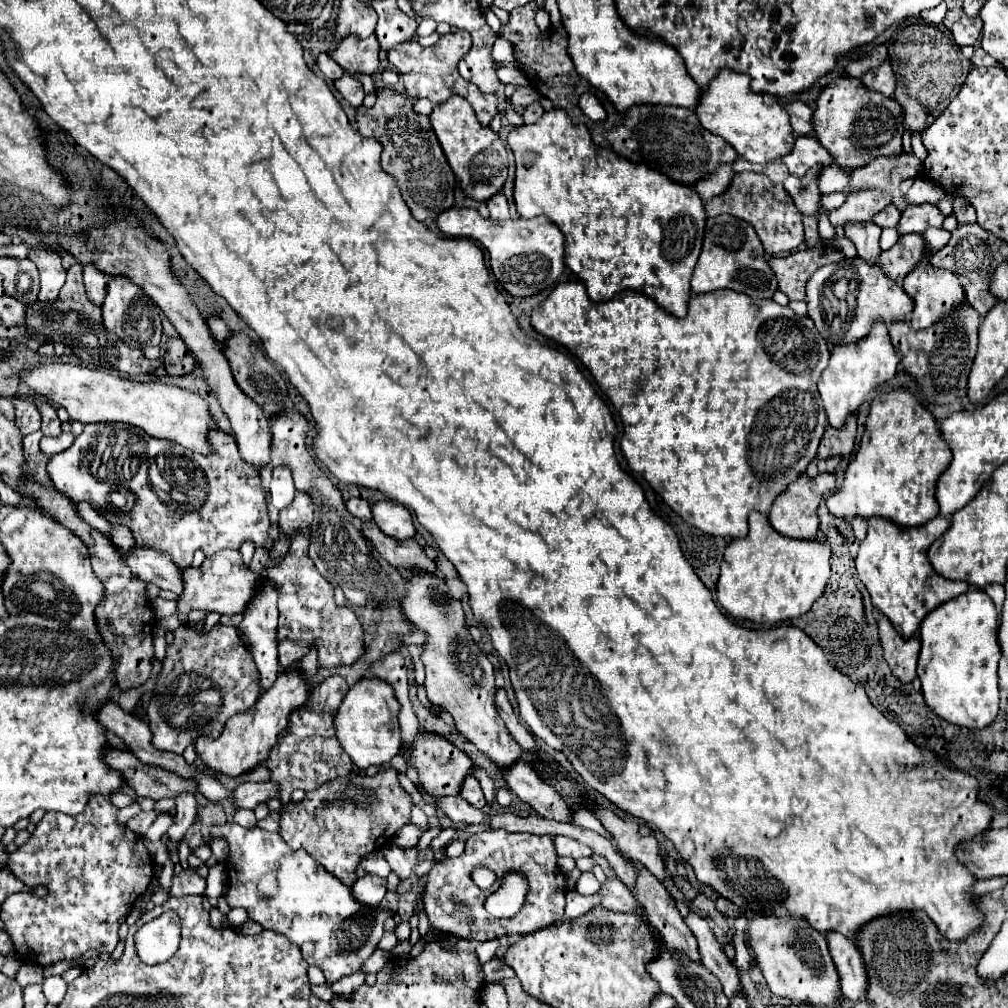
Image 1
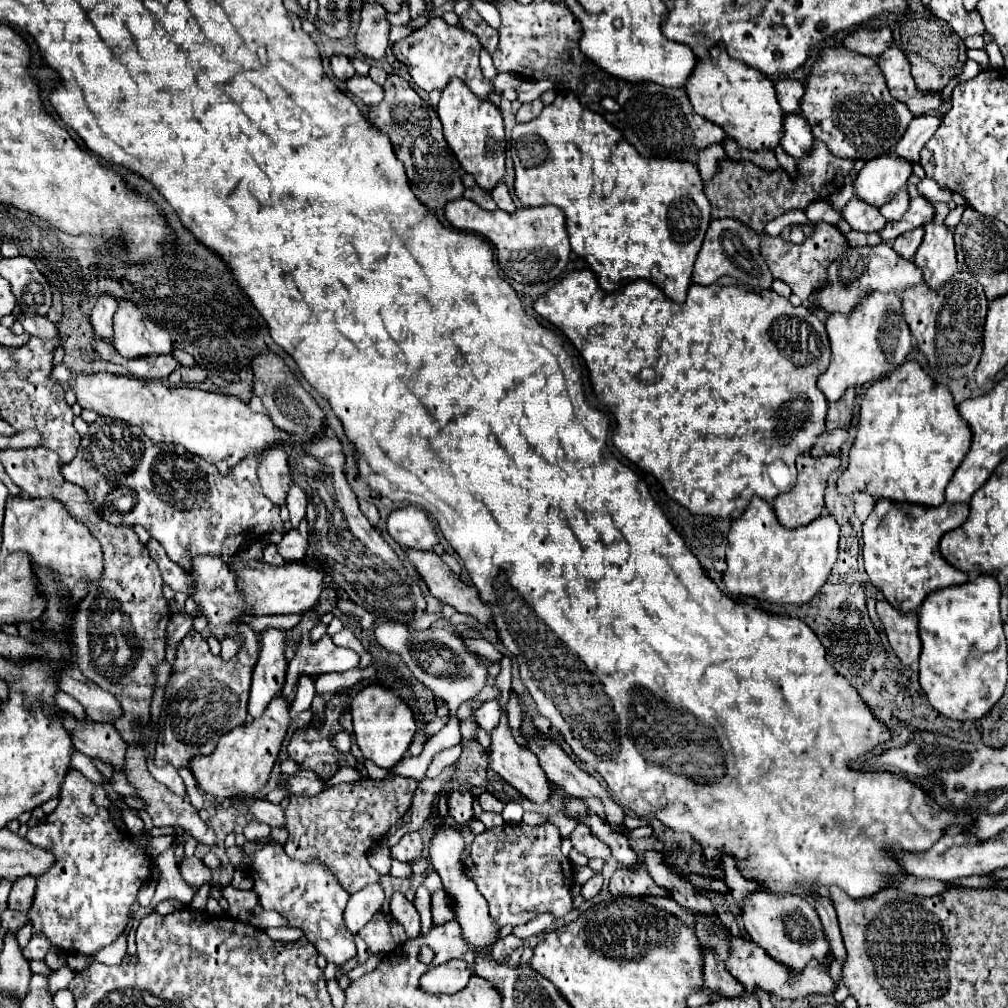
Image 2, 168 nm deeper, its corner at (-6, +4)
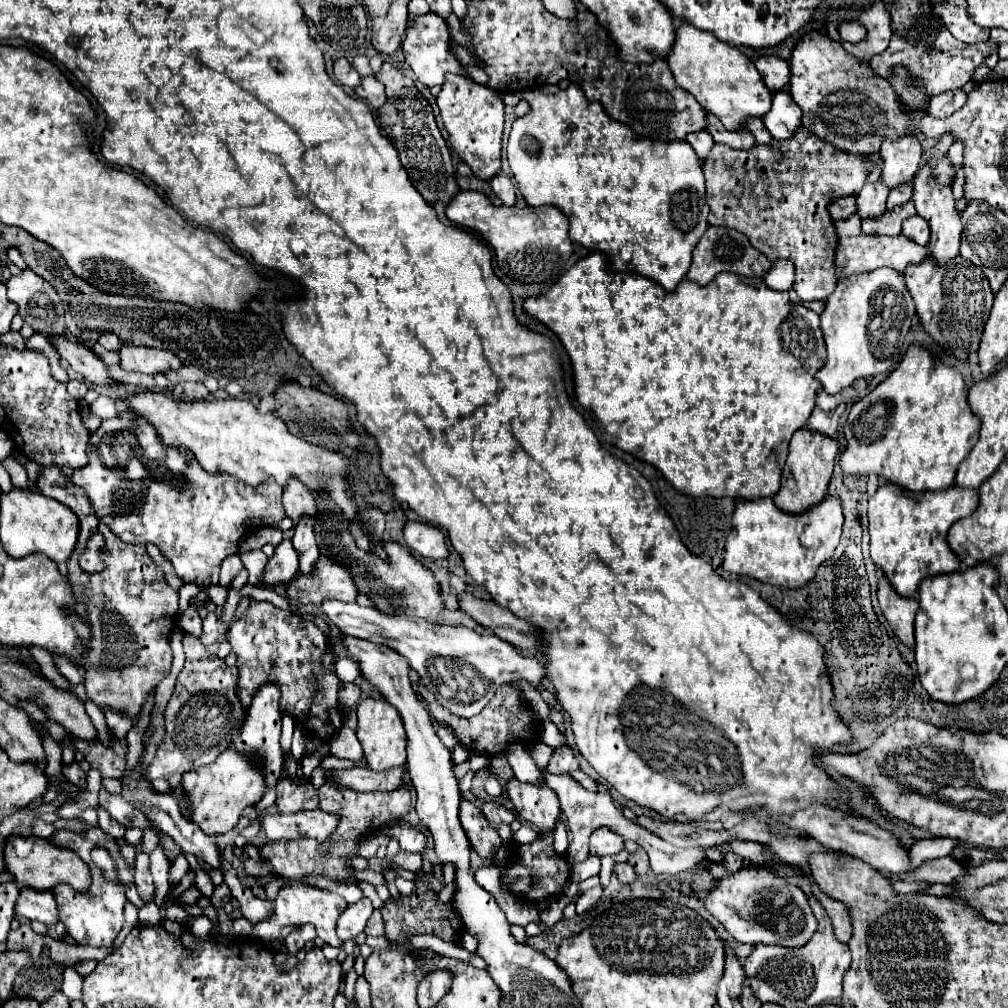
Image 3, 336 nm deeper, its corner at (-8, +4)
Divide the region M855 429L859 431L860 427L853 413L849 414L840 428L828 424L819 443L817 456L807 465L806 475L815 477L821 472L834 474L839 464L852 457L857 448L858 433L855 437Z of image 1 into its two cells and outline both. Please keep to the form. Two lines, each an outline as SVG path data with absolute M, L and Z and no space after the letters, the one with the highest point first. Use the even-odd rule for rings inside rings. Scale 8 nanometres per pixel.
M853 413L849 414L845 424L840 428L828 424L819 443L817 457L826 459L829 456L842 456L844 460L852 457L858 441L858 433L855 437L855 429L859 431L860 427Z
M815 456L815 459L807 465L806 475L808 477L815 477L821 472L835 473L839 464L843 463L842 456L829 456L826 459L821 459Z

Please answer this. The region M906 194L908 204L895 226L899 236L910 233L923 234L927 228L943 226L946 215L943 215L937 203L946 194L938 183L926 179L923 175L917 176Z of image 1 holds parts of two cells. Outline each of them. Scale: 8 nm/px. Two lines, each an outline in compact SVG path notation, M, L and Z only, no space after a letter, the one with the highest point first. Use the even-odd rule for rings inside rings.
M923 175L917 176L913 180L913 184L906 194L906 200L910 205L922 205L923 203L937 205L946 195L938 183L926 179Z
M931 203L907 204L895 230L898 231L899 236L910 233L923 234L927 228L942 227L945 218L946 215L943 215L937 205Z

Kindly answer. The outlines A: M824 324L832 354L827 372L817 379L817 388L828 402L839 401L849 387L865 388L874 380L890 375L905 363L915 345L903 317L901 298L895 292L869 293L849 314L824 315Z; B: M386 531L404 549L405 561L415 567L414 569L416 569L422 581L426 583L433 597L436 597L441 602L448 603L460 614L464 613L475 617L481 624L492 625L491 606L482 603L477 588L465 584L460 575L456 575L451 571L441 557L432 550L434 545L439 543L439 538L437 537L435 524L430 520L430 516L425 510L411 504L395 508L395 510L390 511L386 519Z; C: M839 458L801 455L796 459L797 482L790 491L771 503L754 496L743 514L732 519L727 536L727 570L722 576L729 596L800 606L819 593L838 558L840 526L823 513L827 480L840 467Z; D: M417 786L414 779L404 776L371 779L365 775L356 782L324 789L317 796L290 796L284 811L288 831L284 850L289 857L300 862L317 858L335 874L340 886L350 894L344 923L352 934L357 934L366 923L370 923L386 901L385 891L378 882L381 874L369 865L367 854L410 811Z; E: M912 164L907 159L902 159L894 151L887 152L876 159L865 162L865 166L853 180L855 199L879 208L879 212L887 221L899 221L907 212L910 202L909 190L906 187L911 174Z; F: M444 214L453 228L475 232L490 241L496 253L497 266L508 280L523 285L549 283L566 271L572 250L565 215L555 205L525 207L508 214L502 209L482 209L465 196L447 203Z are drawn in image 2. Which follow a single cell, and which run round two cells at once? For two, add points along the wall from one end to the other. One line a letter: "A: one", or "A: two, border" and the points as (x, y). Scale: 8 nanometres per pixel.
A: one
B: two, border (403, 548), (414, 547), (431, 550)
C: two, border (771, 503), (776, 519), (787, 528), (803, 526), (815, 517), (823, 514)
D: two, border (377, 882), (371, 882), (350, 894)
E: two, border (906, 187), (892, 198), (879, 208)
F: one

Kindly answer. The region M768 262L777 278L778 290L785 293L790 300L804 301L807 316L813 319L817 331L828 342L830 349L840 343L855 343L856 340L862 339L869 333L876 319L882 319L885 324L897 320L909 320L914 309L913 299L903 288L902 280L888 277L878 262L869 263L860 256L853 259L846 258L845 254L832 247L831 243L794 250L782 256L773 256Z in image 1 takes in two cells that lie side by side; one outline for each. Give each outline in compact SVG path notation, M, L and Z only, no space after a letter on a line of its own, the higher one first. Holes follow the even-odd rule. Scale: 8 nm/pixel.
M831 243L794 250L782 256L773 256L769 265L777 278L777 288L790 300L805 300L807 280L813 273L831 263L839 263L845 254L832 247Z
M856 256L853 259L845 258L839 263L831 263L824 267L819 267L812 277L807 280L804 303L807 307L807 316L813 319L817 331L828 342L832 349L840 343L855 343L862 339L870 331L874 320L882 319L885 324L897 320L909 320L914 309L914 302L903 288L902 280L891 279L878 262L869 263L865 258Z

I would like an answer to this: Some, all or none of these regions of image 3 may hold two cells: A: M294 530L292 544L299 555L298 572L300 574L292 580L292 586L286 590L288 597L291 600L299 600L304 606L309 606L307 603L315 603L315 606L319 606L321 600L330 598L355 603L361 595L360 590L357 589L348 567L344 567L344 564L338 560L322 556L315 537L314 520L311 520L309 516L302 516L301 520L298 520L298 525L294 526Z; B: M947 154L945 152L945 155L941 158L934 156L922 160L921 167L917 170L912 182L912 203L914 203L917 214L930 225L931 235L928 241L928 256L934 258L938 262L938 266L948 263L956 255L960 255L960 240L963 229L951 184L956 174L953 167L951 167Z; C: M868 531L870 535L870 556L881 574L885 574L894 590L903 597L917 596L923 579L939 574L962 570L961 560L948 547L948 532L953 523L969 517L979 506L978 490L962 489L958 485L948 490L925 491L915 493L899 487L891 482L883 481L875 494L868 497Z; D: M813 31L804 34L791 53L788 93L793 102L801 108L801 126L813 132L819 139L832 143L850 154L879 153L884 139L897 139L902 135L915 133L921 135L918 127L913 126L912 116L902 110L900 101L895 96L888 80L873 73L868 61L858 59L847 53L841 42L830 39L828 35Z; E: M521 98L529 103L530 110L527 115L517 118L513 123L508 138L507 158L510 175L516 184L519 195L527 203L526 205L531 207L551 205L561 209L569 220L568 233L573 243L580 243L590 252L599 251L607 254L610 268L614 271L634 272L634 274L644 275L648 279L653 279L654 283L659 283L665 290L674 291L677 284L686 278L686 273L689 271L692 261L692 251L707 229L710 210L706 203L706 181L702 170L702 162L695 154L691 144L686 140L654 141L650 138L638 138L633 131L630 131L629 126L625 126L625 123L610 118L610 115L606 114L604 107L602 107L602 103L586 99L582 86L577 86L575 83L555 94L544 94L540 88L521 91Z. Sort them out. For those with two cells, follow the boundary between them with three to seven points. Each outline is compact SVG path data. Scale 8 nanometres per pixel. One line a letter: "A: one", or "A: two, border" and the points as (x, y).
A: two, border (321, 555), (315, 563), (315, 571), (312, 575), (300, 574)
B: one
C: one
D: one
E: one

